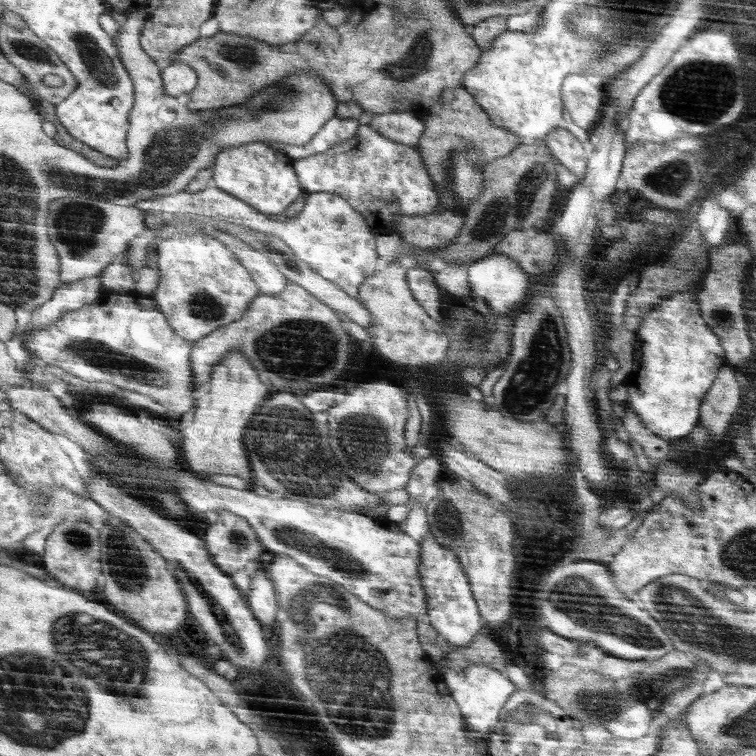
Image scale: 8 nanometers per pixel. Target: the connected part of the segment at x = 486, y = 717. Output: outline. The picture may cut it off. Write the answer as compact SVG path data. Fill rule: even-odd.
M445 659L441 662L445 668L445 686L448 688L454 702L461 708L462 715L465 716L470 729L478 731L480 734L484 734L484 732L491 733L492 728L496 726L496 722L499 720L500 711L502 711L512 693L516 691L514 683L510 681L507 674L502 674L485 664L471 664L467 668L453 670L450 662Z

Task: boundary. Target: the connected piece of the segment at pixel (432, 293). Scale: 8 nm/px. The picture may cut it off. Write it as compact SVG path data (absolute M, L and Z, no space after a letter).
M408 265L406 282L410 292L432 318L438 318L438 286L434 284L432 273L420 265Z

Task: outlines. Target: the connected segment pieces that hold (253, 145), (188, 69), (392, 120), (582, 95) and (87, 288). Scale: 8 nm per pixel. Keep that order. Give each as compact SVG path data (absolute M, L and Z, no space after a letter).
M262 141L225 146L217 156L213 170L212 183L266 216L276 216L285 212L304 192L297 178L293 158L282 151L275 151Z
M174 61L163 71L169 93L184 99L199 85L198 71L186 61Z
M406 111L375 115L369 125L382 137L412 147L419 145L425 128L423 118Z
M569 74L561 87L565 112L570 114L576 126L590 131L605 105L602 101L604 94L590 86L590 82L582 74Z
M102 276L86 278L80 282L63 284L50 302L34 312L31 323L27 326L29 332L41 330L50 326L73 310L80 310L85 306L95 303L105 293Z

